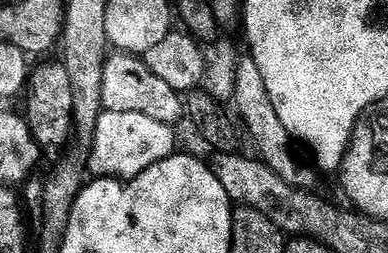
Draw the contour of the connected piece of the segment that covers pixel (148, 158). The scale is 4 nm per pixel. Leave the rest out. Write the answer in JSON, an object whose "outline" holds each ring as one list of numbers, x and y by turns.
{"outline":[[104,111,97,121,97,129,91,146,89,171,92,176,126,181,145,173,149,165,165,161,176,154,176,128,170,123,153,121,142,113,113,113]]}

